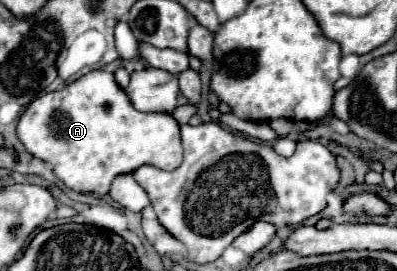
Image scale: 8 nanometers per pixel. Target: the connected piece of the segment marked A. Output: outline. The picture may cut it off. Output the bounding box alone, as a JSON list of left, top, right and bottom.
[17,70,183,196]

